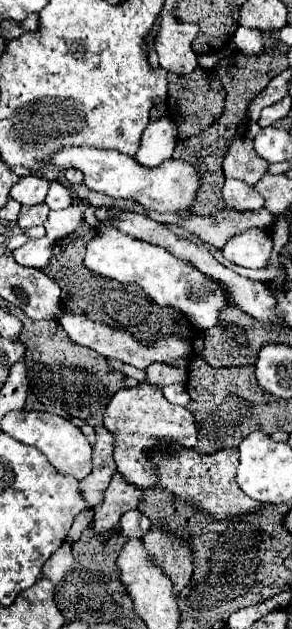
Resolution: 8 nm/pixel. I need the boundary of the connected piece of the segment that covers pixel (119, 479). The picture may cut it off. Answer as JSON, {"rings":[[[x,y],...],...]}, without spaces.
{"rings":[[[115,473],[107,491],[103,507],[95,507],[95,521],[93,521],[93,533],[101,533],[105,529],[111,529],[119,523],[121,515],[137,509],[143,501],[143,489],[131,485],[121,473]]]}

